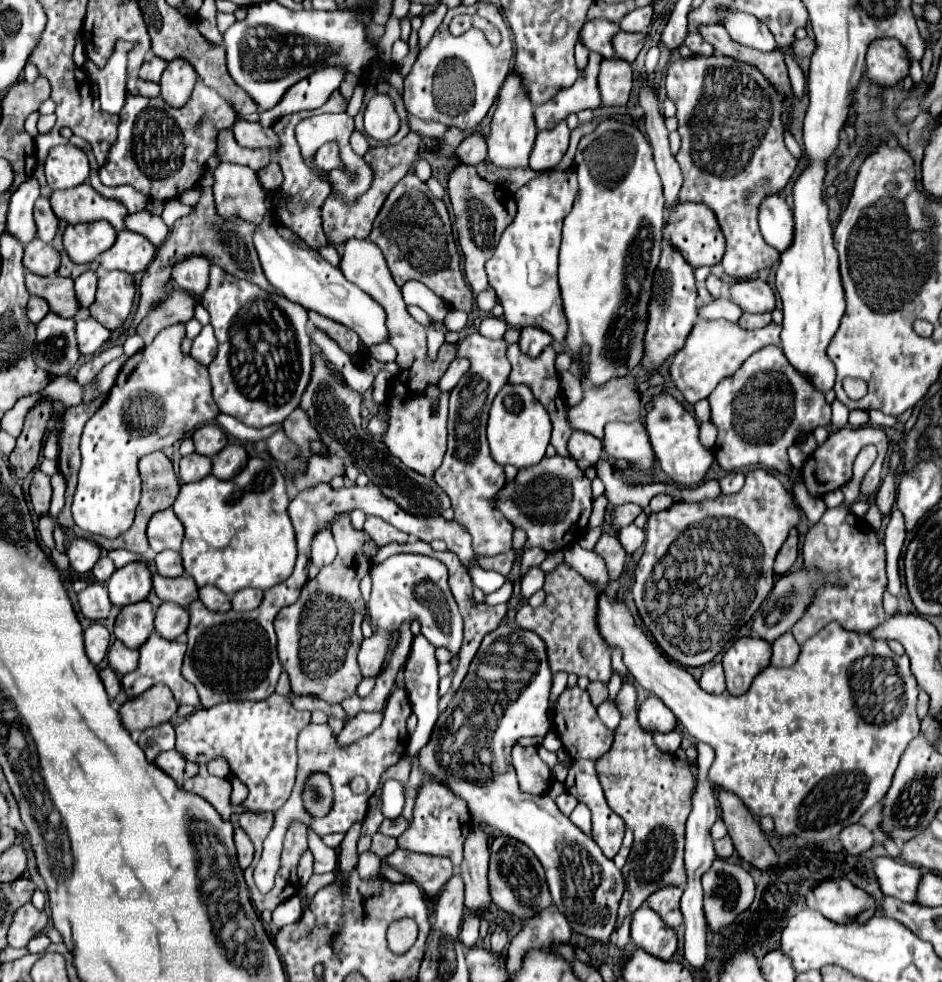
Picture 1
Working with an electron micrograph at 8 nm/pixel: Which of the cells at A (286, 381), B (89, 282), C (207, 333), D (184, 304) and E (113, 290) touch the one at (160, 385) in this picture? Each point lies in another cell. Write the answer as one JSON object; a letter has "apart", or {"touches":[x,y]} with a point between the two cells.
{"A":{"touches":[211,391]},"B":"apart","C":{"touches":[197,361]},"D":{"touches":[161,329]},"E":"apart"}

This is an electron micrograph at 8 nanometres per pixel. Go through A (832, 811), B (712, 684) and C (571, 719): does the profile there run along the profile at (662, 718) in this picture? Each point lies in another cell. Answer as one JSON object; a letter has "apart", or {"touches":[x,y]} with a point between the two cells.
{"A":{"touches":[666,706]},"B":"apart","C":"apart"}

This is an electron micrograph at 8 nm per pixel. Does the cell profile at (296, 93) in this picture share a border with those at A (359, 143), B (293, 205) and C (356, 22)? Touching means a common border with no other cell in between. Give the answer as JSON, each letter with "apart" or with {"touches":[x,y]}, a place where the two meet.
{"A":"apart","B":{"touches":[305,109]},"C":{"touches":[304,79]}}

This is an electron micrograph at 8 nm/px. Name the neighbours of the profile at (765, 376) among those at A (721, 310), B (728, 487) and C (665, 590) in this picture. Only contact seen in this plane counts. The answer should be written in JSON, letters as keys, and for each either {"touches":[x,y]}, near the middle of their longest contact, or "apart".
{"A":"apart","B":{"touches":[735,471]},"C":{"touches":[759,467]}}

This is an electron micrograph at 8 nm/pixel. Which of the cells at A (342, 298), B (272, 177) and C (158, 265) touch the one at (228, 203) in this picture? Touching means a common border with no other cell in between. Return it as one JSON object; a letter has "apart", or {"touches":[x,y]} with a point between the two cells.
{"A":{"touches":[264,217]},"B":{"touches":[260,182]},"C":{"touches":[228,217]}}

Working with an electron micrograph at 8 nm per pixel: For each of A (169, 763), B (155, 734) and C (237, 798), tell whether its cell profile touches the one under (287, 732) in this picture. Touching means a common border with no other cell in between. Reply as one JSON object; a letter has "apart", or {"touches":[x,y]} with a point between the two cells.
{"A":{"touches":[181,754]},"B":{"touches":[174,738]},"C":{"touches":[244,785]}}

